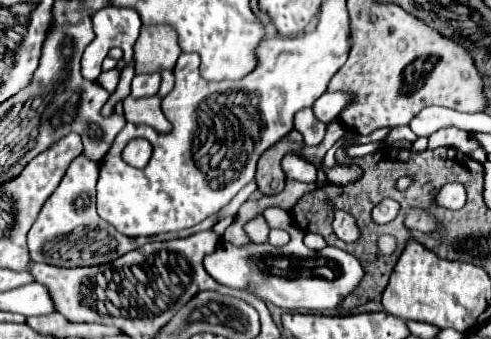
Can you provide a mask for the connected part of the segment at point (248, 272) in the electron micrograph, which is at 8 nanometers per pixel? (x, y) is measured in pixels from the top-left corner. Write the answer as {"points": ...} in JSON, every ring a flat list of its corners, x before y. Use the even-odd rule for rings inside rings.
{"points":[[297,228,289,244,271,246,249,242,247,246,231,246,225,238,215,252,203,260,207,274,223,286,237,290,251,290,259,300,271,302,283,310,331,310,335,308,363,278,359,260,339,248,323,248,319,252,309,250,303,244,303,232]]}

